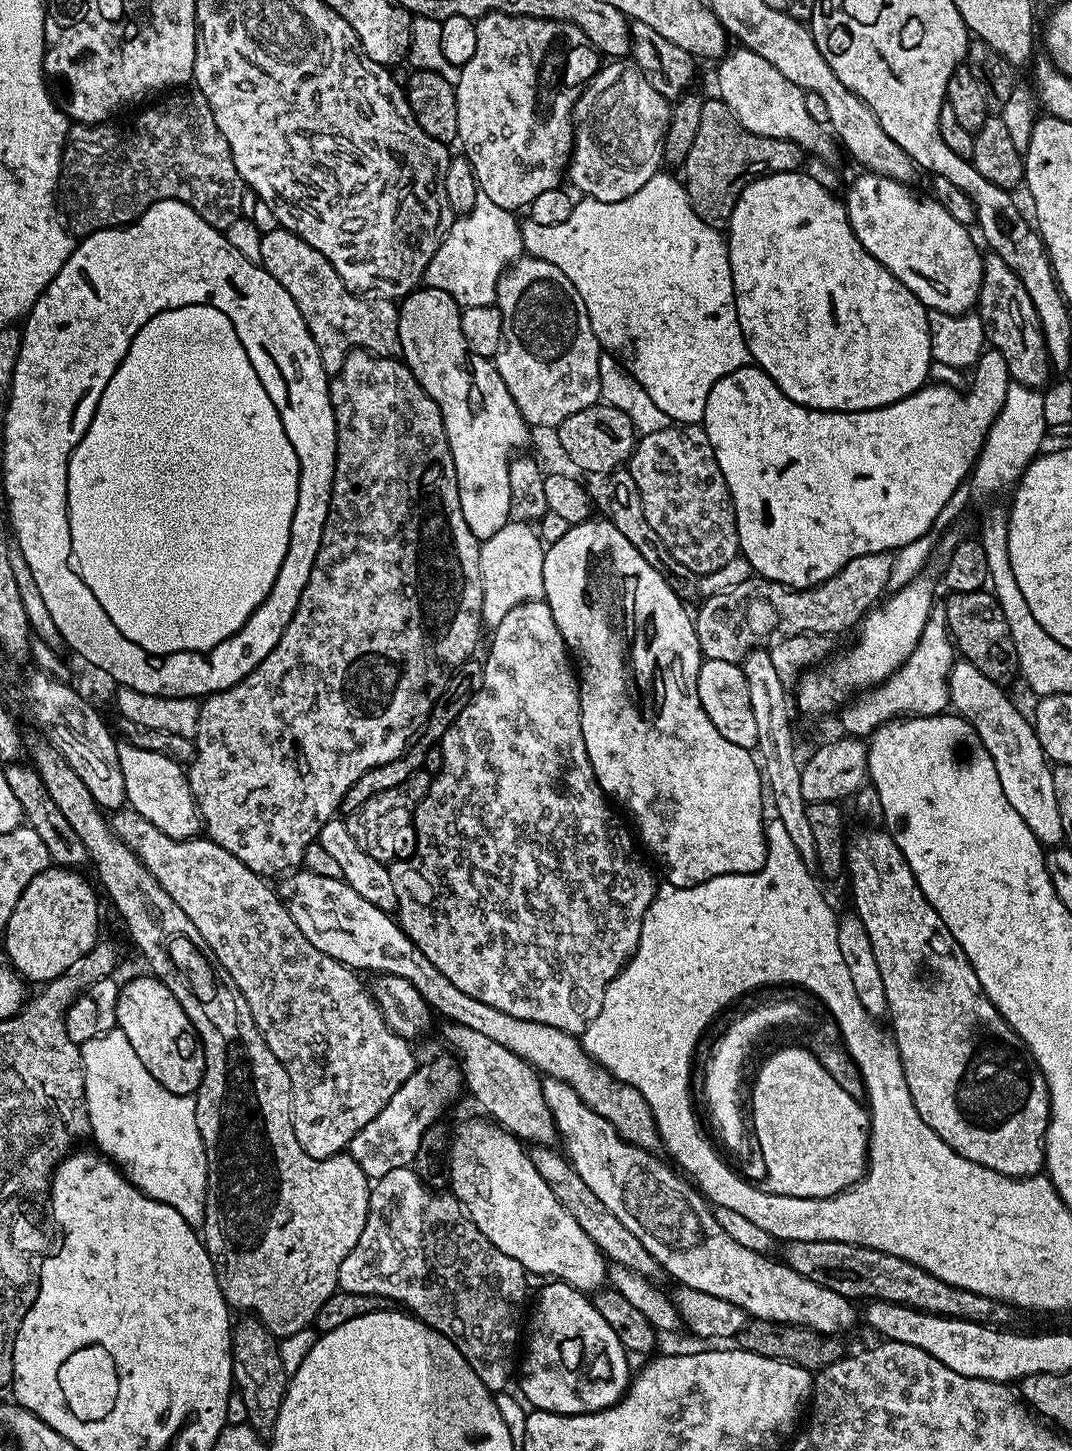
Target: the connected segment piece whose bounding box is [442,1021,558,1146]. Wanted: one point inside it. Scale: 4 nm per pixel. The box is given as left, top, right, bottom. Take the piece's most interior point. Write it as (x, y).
(510, 1089)

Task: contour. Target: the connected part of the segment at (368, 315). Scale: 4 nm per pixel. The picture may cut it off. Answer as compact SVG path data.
M285 228L262 235L262 266L294 298L310 334L320 351L320 361L329 373L339 372L345 356L353 350L373 352L375 356L395 357L400 351L397 305L388 298L365 298L345 284L344 279L314 246Z

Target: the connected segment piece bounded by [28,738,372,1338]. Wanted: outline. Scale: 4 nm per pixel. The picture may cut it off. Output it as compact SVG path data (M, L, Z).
M45 738L37 739L28 748L29 754L32 755L31 767L41 776L47 793L50 794L59 810L62 810L63 817L70 822L71 829L82 840L88 851L90 864L96 867L100 882L108 891L108 896L112 899L117 914L124 919L124 924L128 927L128 932L132 935L137 950L148 959L148 964L152 967L149 968L151 975L162 981L174 994L174 998L178 998L178 1006L182 1006L182 1010L186 1010L186 1018L190 1018L200 1039L200 1045L204 1047L204 1073L202 1082L194 1093L198 1130L202 1134L202 1142L208 1159L208 1189L206 1190L206 1214L204 1215L202 1239L204 1249L210 1254L210 1262L214 1266L214 1274L218 1278L218 1286L222 1290L224 1300L228 1303L229 1309L248 1308L244 1310L254 1314L256 1319L261 1320L266 1326L266 1330L277 1338L298 1334L298 1330L309 1327L315 1321L318 1310L322 1310L322 1302L326 1302L326 1298L330 1298L330 1294L338 1291L342 1262L346 1262L346 1254L350 1254L350 1250L354 1250L354 1246L358 1246L358 1238L362 1238L362 1226L366 1226L368 1199L372 1193L368 1175L362 1170L362 1166L358 1166L358 1162L354 1162L351 1154L341 1154L319 1160L310 1158L310 1154L306 1154L306 1150L302 1150L302 1146L298 1146L298 1138L294 1138L294 1126L292 1125L290 1078L286 1074L282 1062L278 1062L278 1058L274 1058L274 1054L270 1054L270 1046L266 1046L266 1038L262 1038L262 1034L254 1022L254 1014L250 1014L250 1006L246 1006L246 998L242 998L242 990L238 990L238 986L234 986L230 974L226 974L226 970L214 958L210 946L206 946L206 938L202 938L202 934L198 934L194 922L190 922L190 918L186 918L186 914L179 908L178 902L174 902L174 898L170 898L170 894L166 894L166 890L162 890L162 886L154 878L154 874L150 874L150 870L146 870L146 866L136 857L135 850L124 842L112 828L109 817L105 815L100 805L94 802L94 794L90 794L90 790L86 790L85 783L78 778L78 774L74 774L69 762L66 762L66 758L50 741Z

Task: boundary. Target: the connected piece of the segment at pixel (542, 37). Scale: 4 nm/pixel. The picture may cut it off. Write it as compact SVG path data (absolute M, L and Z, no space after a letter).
M488 12L475 21L475 25L477 45L474 56L460 68L460 77L454 82L456 109L458 110L458 126L456 127L458 144L464 147L463 159L467 160L474 170L476 185L480 187L480 195L490 198L490 202L509 210L527 209L534 202L534 198L538 198L538 194L561 187L560 175L565 175L566 165L572 159L574 137L577 132L577 125L574 123L576 103L584 92L584 88L595 79L596 73L600 71L602 56L590 42L590 38L586 38L586 34L578 26L565 20L547 20L542 16L511 16L506 12Z

